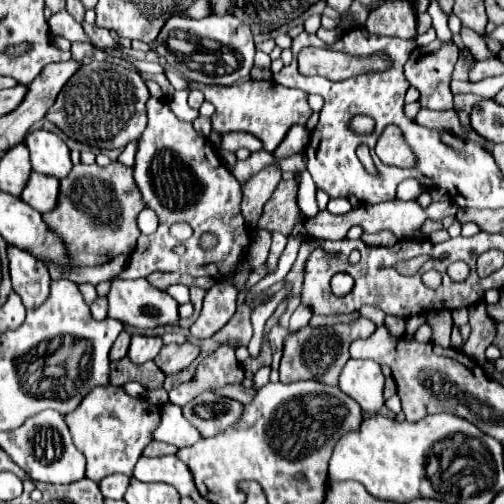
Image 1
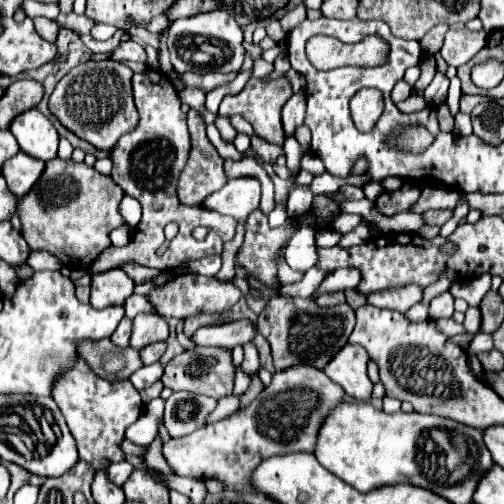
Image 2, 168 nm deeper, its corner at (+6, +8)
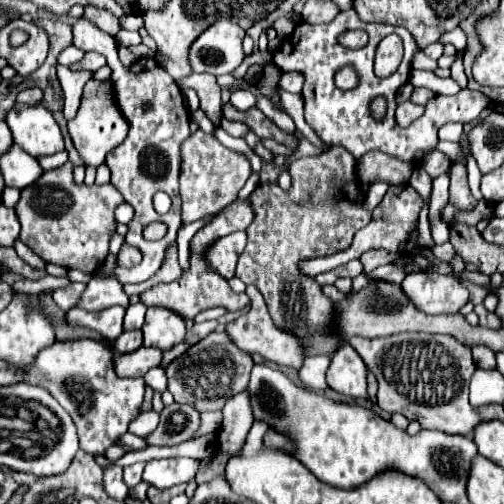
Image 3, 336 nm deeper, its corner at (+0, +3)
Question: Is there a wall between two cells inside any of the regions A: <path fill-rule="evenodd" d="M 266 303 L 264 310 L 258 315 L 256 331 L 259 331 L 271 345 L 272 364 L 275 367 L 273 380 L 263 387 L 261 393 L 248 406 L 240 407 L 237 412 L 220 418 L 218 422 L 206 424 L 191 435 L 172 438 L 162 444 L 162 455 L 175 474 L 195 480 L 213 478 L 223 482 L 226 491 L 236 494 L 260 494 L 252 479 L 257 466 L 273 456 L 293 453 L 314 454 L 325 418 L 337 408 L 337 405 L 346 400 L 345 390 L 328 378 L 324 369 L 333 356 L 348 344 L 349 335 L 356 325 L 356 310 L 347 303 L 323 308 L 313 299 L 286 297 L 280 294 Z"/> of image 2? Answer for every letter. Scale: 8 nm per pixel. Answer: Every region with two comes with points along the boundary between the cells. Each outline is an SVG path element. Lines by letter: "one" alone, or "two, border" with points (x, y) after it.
A: two, border (323, 370), (306, 364), (297, 364), (281, 371), (275, 371)

